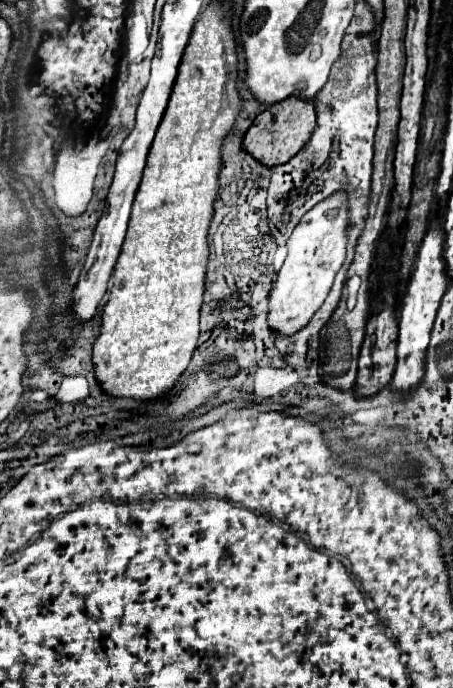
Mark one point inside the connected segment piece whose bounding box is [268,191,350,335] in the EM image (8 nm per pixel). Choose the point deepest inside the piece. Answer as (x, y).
(317, 247)

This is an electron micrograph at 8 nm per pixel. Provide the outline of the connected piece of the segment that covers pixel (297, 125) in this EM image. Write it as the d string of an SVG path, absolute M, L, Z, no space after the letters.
M286 97L276 105L276 111L270 115L268 109L260 113L252 127L248 129L244 137L244 149L252 153L260 163L272 167L290 161L304 145L310 141L312 131L316 127L316 113L314 113L314 101L302 101L298 97Z

